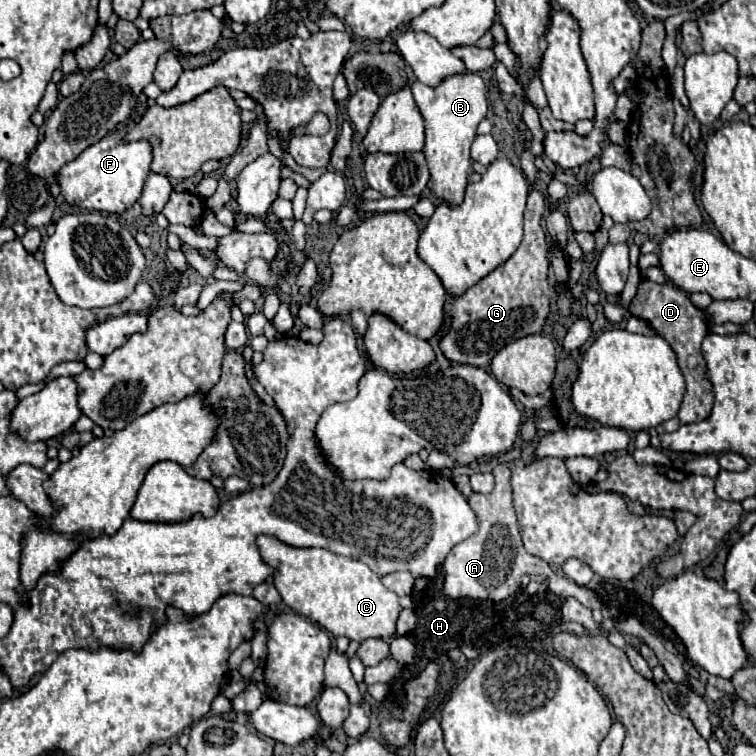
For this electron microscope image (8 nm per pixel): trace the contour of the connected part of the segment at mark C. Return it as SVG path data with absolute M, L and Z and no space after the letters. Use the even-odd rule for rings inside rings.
M258 534L256 544L262 560L276 570L276 590L294 612L320 624L334 636L348 636L358 642L366 638L390 638L394 634L398 614L402 612L398 596L384 588L380 576L364 562L332 554L324 548L296 548L268 534Z

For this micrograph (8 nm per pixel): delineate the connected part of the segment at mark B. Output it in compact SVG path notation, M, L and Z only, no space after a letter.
M460 72L444 78L434 88L422 82L414 82L412 94L426 124L424 156L430 166L432 190L444 202L460 204L472 168L470 144L476 138L476 128L488 110L484 80L476 72Z

